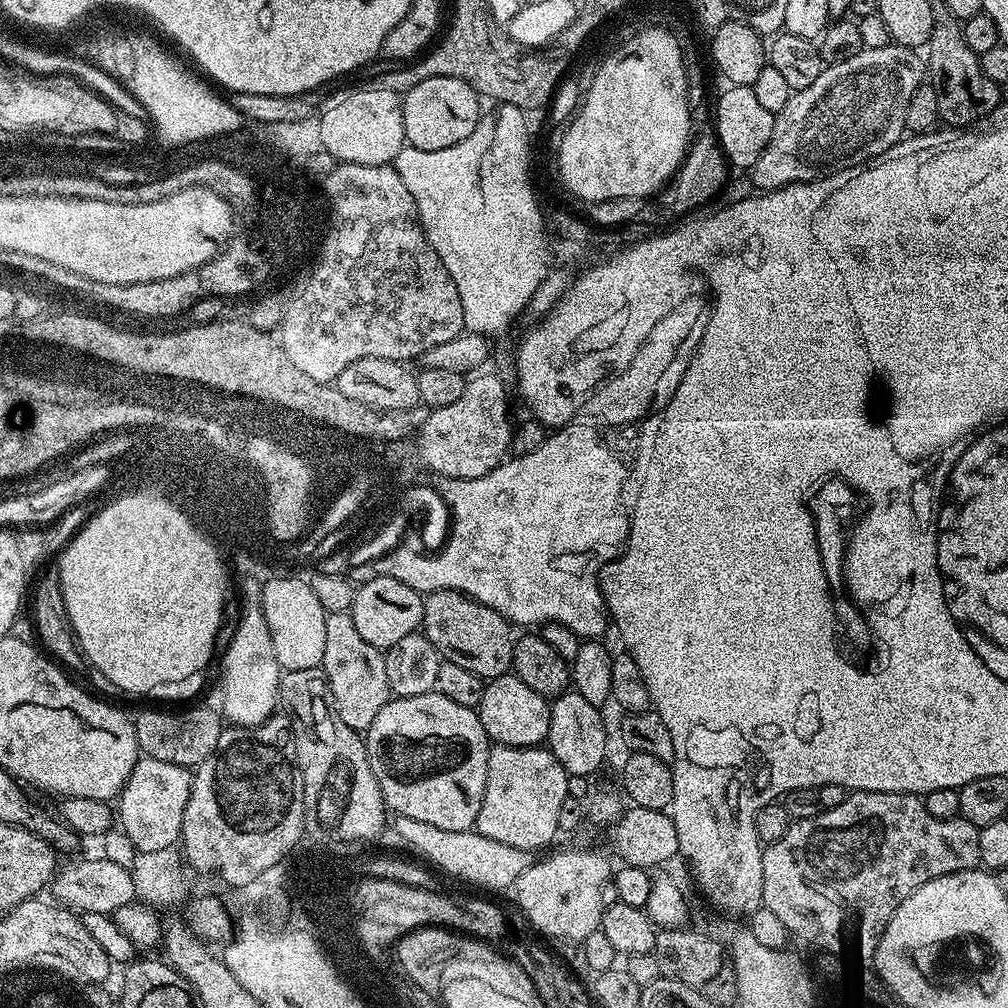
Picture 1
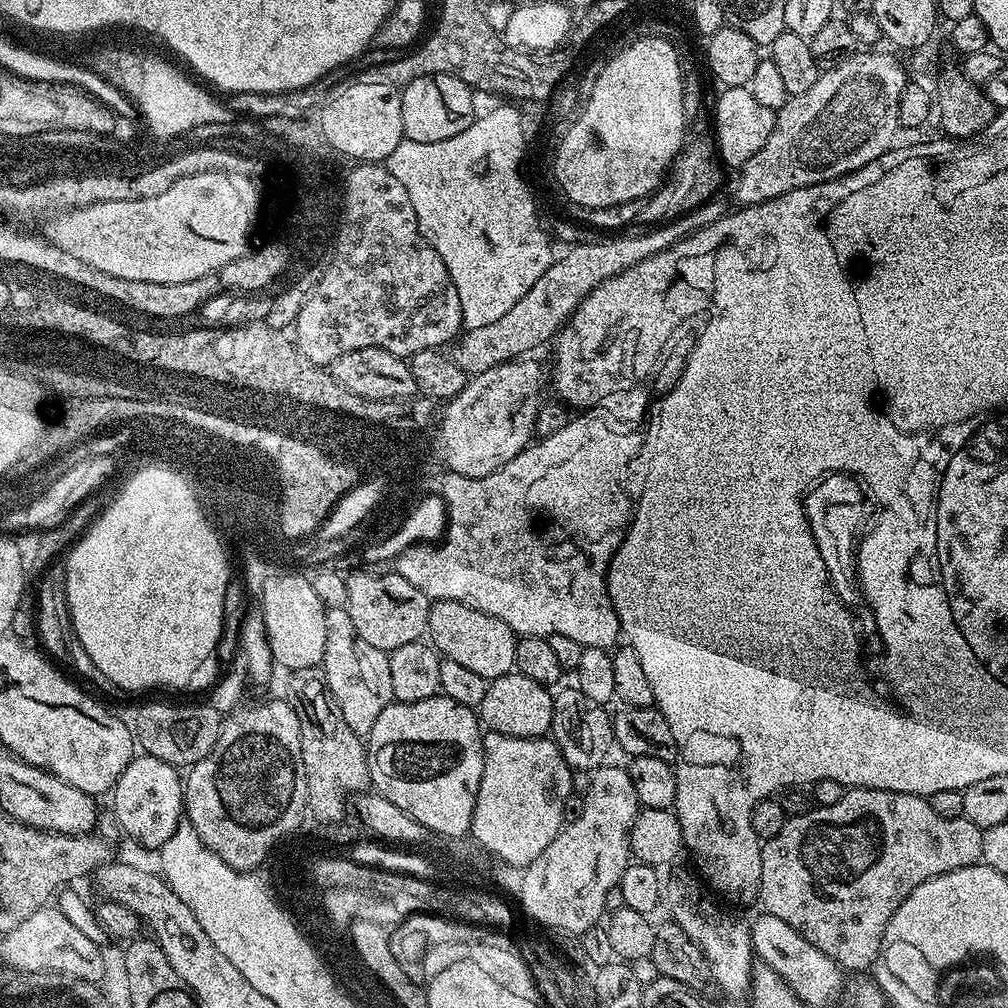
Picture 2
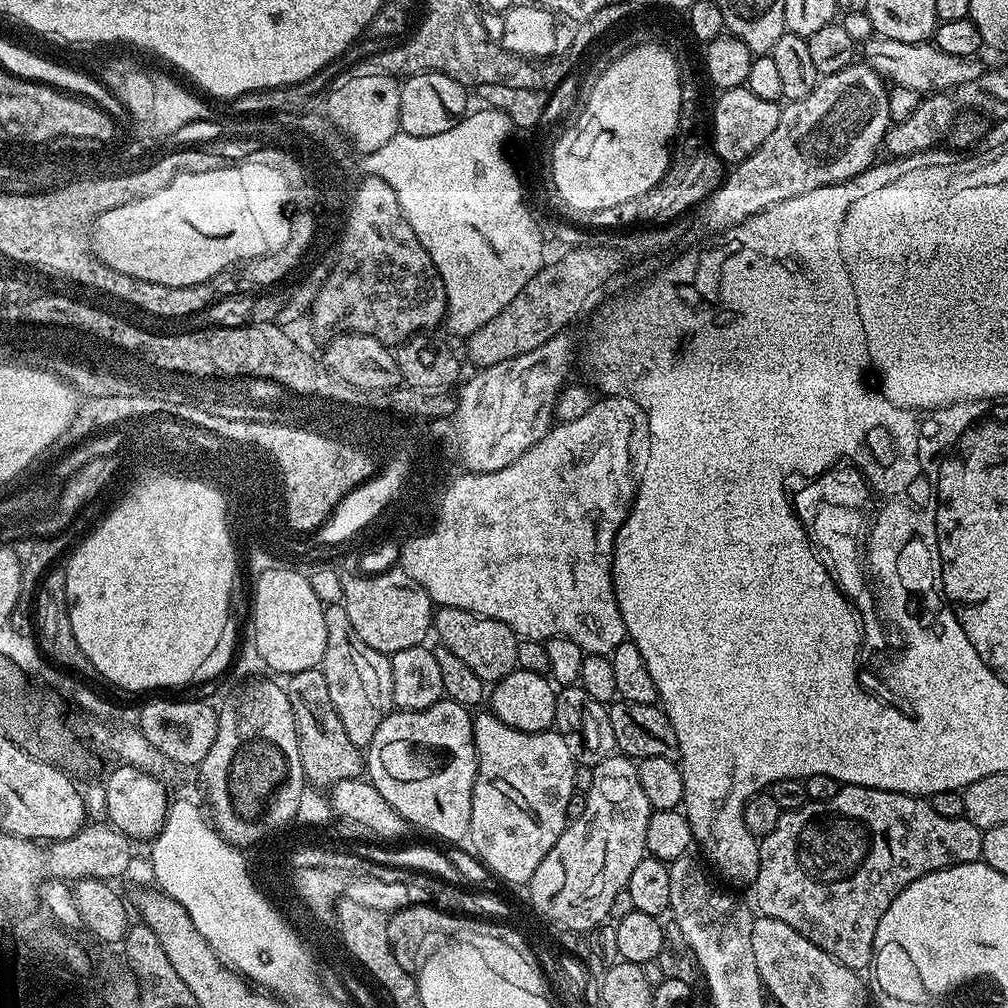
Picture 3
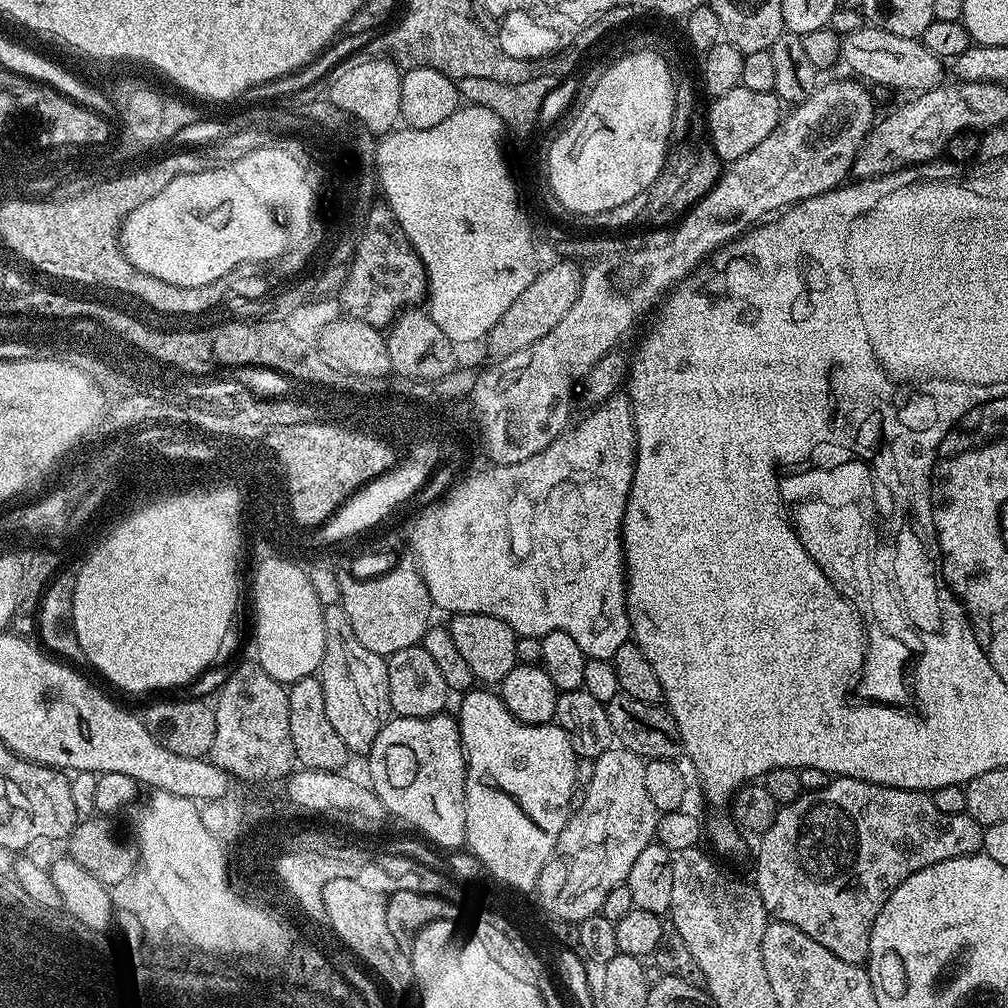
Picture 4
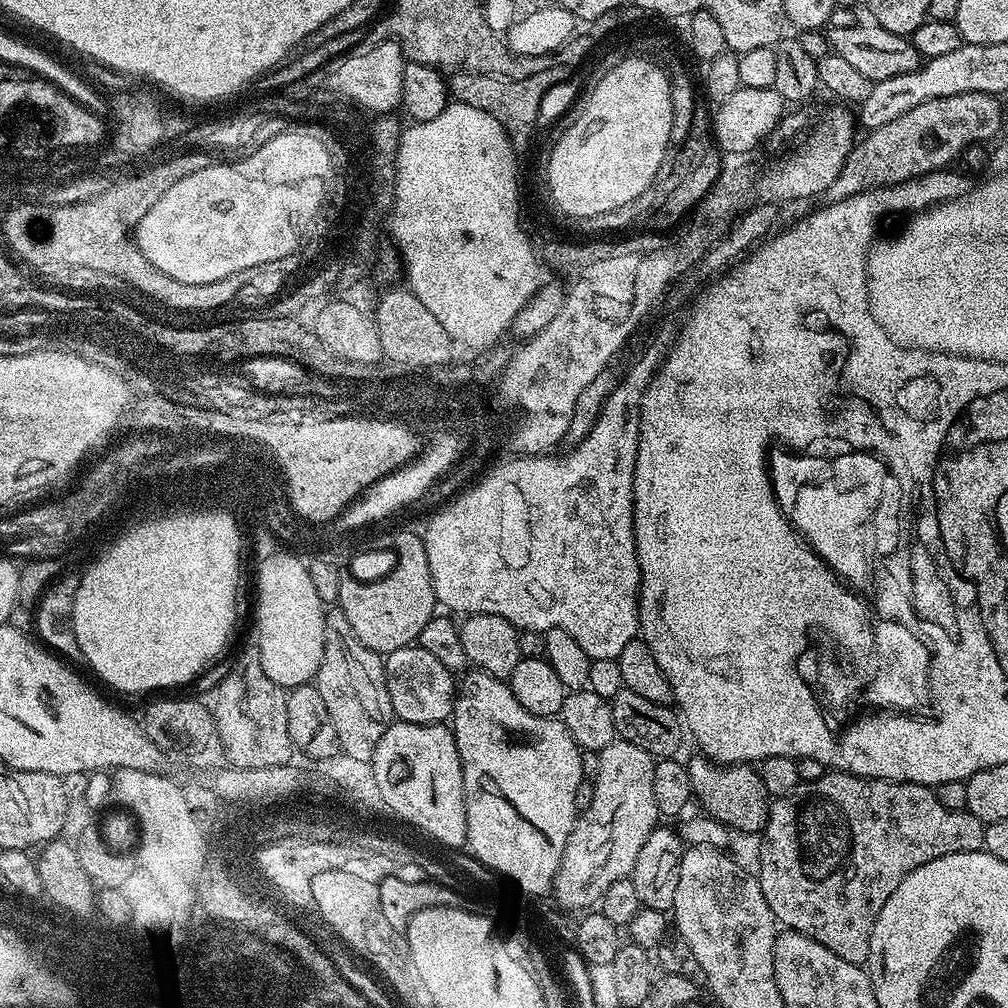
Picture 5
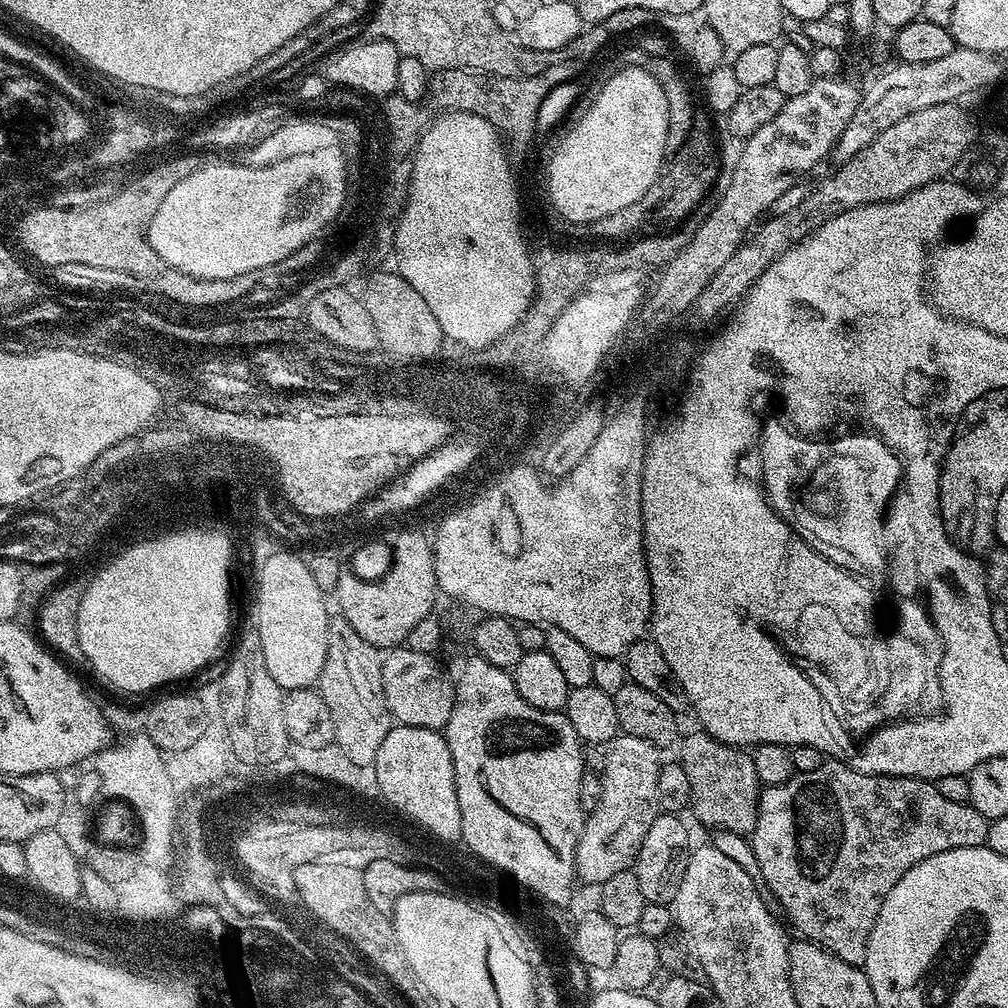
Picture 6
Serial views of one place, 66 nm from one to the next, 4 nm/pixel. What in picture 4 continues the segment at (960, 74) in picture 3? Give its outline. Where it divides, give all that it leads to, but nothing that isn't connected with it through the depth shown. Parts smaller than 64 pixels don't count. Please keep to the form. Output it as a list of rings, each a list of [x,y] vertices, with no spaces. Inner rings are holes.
[[[863,26],[856,28],[840,41],[842,64],[849,68],[853,77],[869,85],[881,84],[884,88],[901,88],[907,94],[919,94],[929,88],[937,88],[945,79],[945,61],[930,54],[920,40],[898,38],[898,34],[886,34],[886,30]]]

